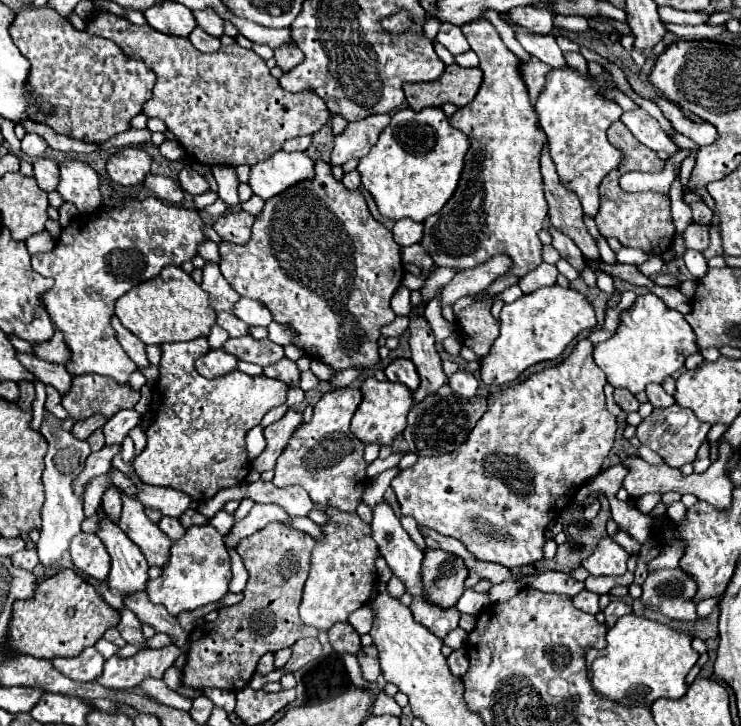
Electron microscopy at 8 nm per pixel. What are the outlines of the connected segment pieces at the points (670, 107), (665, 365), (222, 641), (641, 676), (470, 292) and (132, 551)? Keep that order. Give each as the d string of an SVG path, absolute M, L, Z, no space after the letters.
M659 98L659 100L655 100L655 102L657 102L659 108L663 110L665 118L671 120L673 128L675 128L677 132L681 132L683 136L691 138L697 146L709 146L709 144L713 144L713 142L719 138L717 130L715 130L709 122L693 122L693 120L689 120L689 118L679 110L679 106L675 106L673 102L669 102L669 100L665 100L665 98Z
M655 294L637 296L631 308L621 314L617 332L607 340L595 346L595 364L605 372L607 382L613 388L625 388L631 394L643 392L651 382L663 382L667 376L679 372L685 364L685 358L695 354L695 338L689 322L681 312L671 310Z
M271 522L255 534L239 540L237 552L249 572L243 600L235 606L221 608L217 620L193 628L189 636L187 664L181 672L181 684L185 688L219 688L237 692L249 684L263 654L289 648L305 636L317 638L319 630L305 626L297 610L303 584L308 578L313 546L315 538L295 530L287 522Z
M623 616L613 628L607 632L607 646L603 650L589 648L585 652L585 662L587 662L587 676L591 680L593 690L617 704L623 706L651 706L657 698L681 698L687 692L685 686L685 676L687 672L695 666L699 654L691 648L691 636L687 632L677 632L669 626L663 626L655 620L643 618L643 616Z
M491 258L489 262L473 268L461 270L455 278L441 290L441 306L453 306L463 296L479 296L491 286L491 282L509 270L509 258Z
M99 506L97 510L99 530L97 536L103 540L107 552L111 554L111 572L109 572L109 586L115 588L119 594L129 594L137 590L145 590L147 582L147 562L145 556L129 538L125 538L125 532L109 518L109 514Z

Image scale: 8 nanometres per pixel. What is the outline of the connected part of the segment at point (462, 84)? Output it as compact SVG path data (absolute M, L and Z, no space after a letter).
M451 64L435 82L405 84L405 98L413 110L443 106L447 102L463 108L473 102L481 82L483 74L479 68L461 68Z

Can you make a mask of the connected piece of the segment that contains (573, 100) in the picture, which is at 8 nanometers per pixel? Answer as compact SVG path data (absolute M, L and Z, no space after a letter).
M573 68L553 70L553 74L549 74L545 90L539 94L535 104L539 124L547 134L551 158L557 166L557 172L565 182L565 186L569 186L569 190L573 190L579 196L583 214L591 218L599 212L599 196L597 196L599 182L623 158L623 154L615 146L611 146L605 138L607 128L613 122L617 122L623 113L613 100L607 100L603 96L605 88L615 88L615 82L607 72L605 80L595 78L593 82L587 82Z

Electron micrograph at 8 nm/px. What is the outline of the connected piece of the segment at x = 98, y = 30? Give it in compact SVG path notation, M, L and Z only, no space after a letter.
M95 12L87 20L87 28L91 34L103 36L113 40L123 54L127 56L139 56L157 76L153 96L143 104L143 114L147 118L159 118L167 124L167 128L175 134L177 142L185 148L187 156L193 162L199 162L203 166L215 168L215 166L239 166L239 164L249 164L259 162L261 158L267 158L269 154L281 150L283 142L295 136L305 136L305 134L315 134L323 124L329 122L331 112L325 106L325 100L313 90L303 90L303 92L287 92L281 88L279 80L271 76L269 68L265 66L265 60L257 56L253 50L241 48L239 44L231 46L221 46L215 54L203 54L199 52L189 38L173 36L159 32L151 26L135 26L129 24L125 18L119 18L111 12Z

